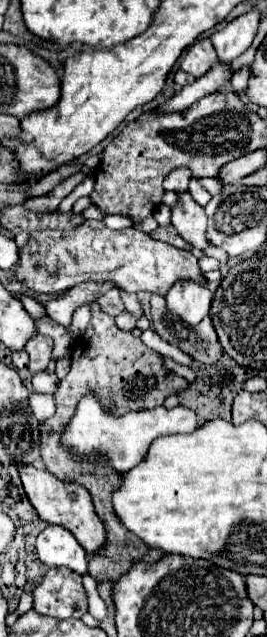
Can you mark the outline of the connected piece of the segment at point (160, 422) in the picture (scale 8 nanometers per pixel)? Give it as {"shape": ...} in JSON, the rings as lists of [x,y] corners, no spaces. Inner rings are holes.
{"shape":[[[83,397],[77,405],[77,413],[67,425],[63,433],[63,443],[71,449],[73,457],[79,461],[83,455],[101,453],[109,465],[113,465],[119,473],[127,473],[127,469],[139,465],[143,457],[147,457],[147,449],[151,443],[161,435],[173,435],[173,433],[193,433],[199,429],[201,421],[197,419],[197,413],[187,407],[155,407],[147,411],[131,411],[123,417],[113,417],[111,413],[103,411],[97,397]]]}

